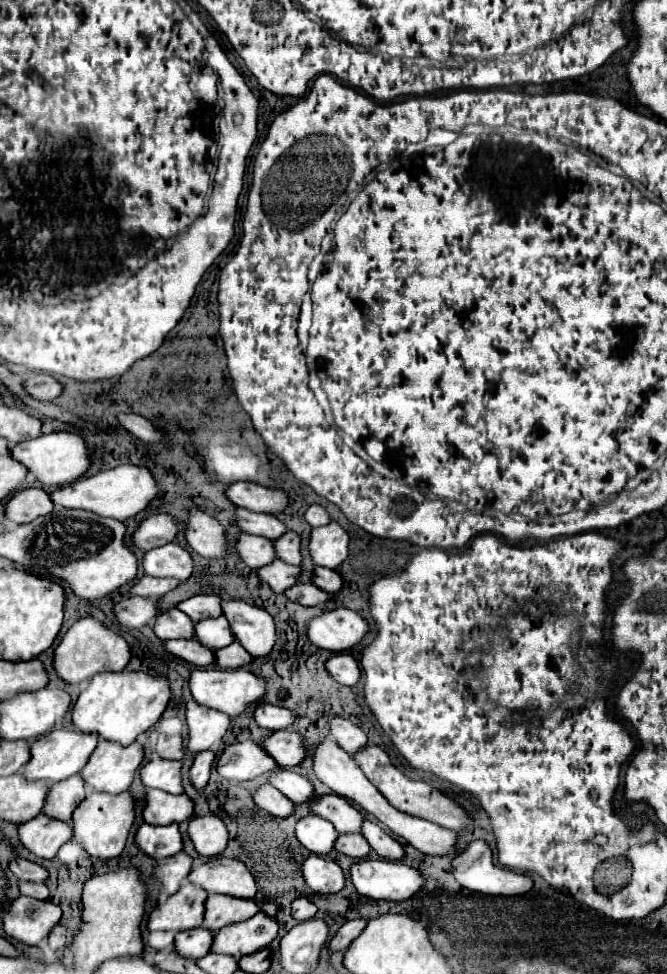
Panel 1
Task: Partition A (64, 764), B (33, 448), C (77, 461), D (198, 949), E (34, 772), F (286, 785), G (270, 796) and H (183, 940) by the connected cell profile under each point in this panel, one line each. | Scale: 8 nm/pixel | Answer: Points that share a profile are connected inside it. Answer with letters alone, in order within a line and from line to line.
A E
B C
D H
F
G

